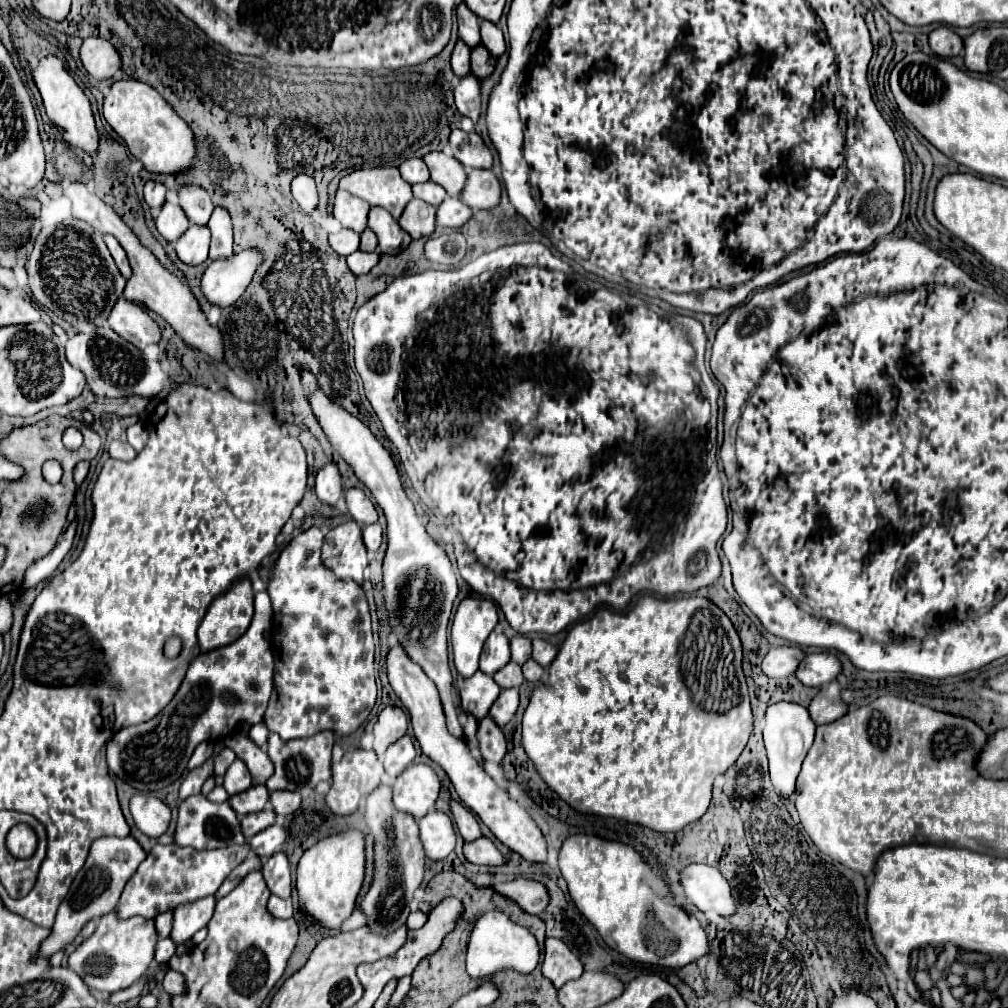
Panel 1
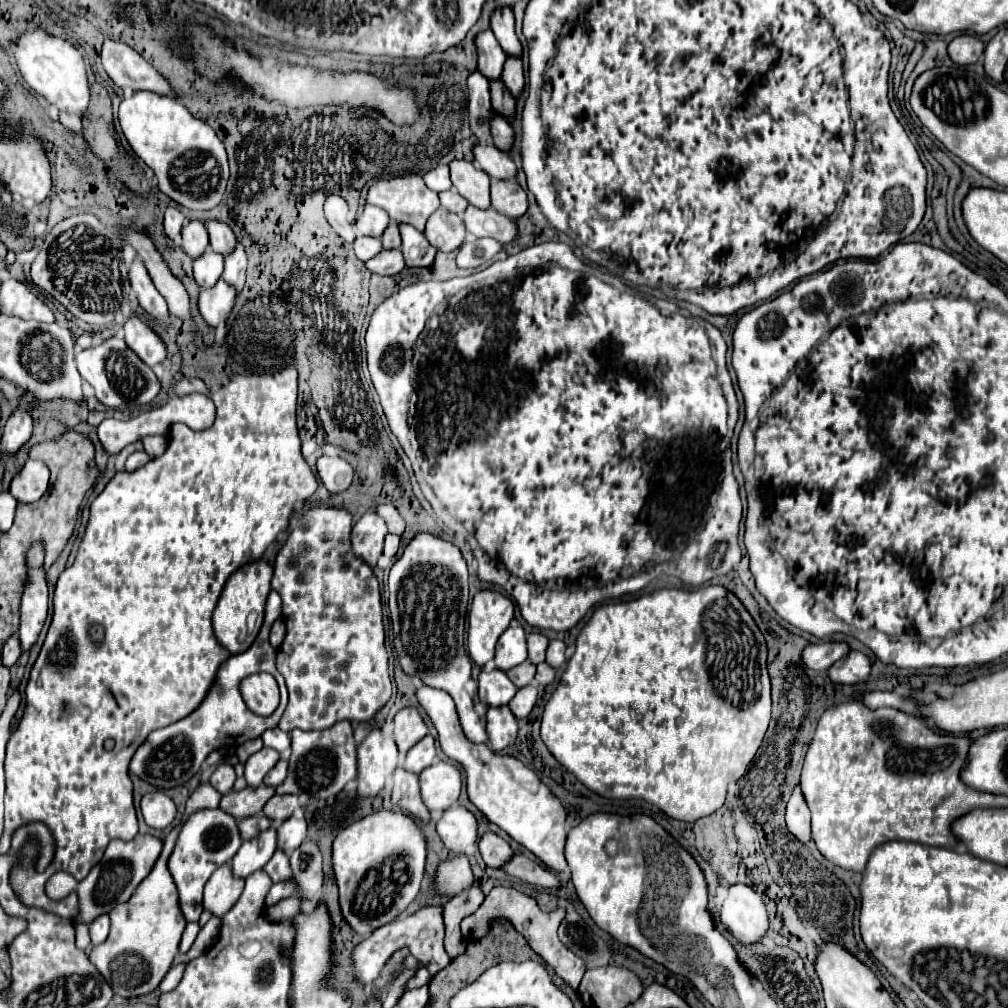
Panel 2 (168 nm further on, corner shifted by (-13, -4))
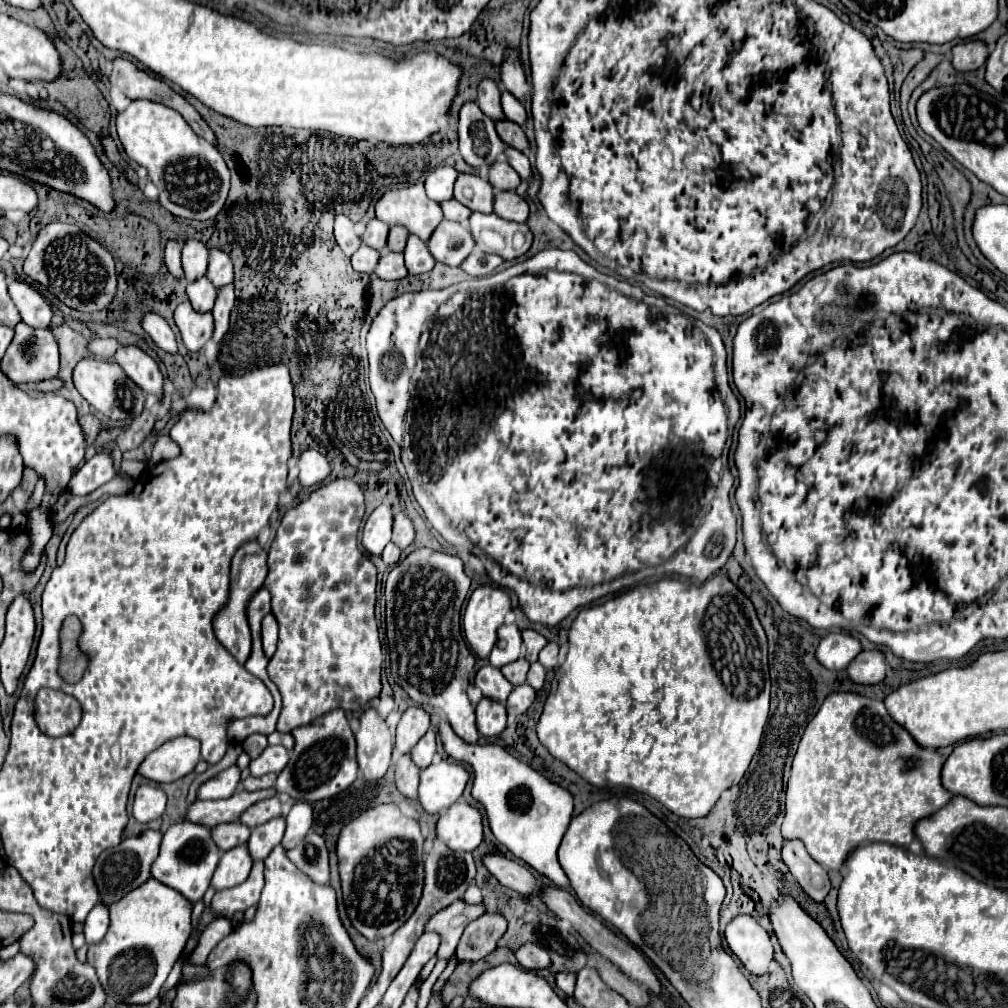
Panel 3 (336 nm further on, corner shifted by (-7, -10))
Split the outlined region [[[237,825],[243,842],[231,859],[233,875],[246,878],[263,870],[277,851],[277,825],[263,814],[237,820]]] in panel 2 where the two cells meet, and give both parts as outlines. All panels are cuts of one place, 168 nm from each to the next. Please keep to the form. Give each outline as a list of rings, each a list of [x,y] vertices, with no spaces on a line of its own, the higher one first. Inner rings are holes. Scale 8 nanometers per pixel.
[[[263,814],[259,816],[246,817],[237,820],[238,832],[243,842],[249,841],[250,838],[257,837],[260,832],[273,826],[273,822]]]
[[[277,825],[263,830],[257,837],[242,842],[238,852],[231,859],[233,875],[246,878],[250,874],[263,870],[277,851]]]

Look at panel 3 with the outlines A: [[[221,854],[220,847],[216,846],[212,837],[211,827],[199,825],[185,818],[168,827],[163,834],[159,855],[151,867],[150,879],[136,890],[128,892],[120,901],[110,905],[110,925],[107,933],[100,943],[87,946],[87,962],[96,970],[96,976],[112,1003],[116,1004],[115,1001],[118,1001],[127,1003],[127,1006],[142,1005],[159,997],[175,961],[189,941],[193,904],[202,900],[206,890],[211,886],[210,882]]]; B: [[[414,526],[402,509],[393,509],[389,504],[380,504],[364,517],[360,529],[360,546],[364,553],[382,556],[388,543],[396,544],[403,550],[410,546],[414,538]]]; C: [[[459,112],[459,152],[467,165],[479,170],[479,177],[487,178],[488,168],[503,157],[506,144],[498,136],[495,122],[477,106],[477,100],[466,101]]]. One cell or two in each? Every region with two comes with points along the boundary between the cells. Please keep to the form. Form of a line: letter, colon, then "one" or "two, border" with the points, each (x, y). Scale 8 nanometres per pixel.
A: two, border (151, 877), (177, 890), (192, 904)
B: two, border (394, 509), (390, 533), (391, 541)
C: one

